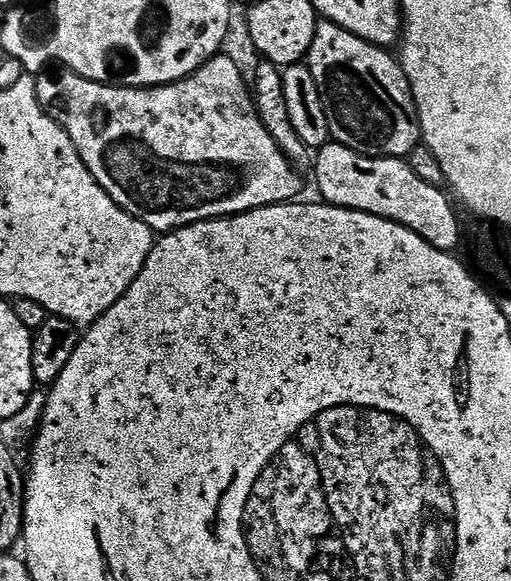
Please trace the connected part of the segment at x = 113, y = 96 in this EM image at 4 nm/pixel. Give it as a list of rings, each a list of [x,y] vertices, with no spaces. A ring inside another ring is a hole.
[[[218,55],[211,60],[200,65],[190,77],[184,77],[182,81],[173,81],[169,85],[154,85],[152,87],[122,87],[120,84],[101,85],[97,81],[83,79],[77,73],[68,71],[62,72],[62,77],[58,81],[37,81],[37,101],[41,104],[41,110],[62,129],[66,130],[70,137],[78,138],[84,132],[89,132],[93,139],[98,139],[97,153],[93,159],[90,154],[82,154],[83,163],[87,171],[107,191],[109,198],[123,211],[127,211],[135,219],[143,222],[154,234],[164,235],[172,233],[174,229],[182,229],[188,225],[194,225],[197,221],[215,221],[223,217],[237,217],[240,213],[249,213],[255,208],[255,202],[268,203],[271,205],[283,205],[293,203],[298,200],[301,193],[301,181],[293,174],[294,166],[286,157],[283,150],[277,146],[275,139],[263,127],[259,119],[257,109],[253,105],[253,95],[250,86],[247,84],[247,77],[241,74],[241,69],[226,55]],[[149,149],[161,161],[166,161],[166,165],[157,165],[154,169],[149,169]]]

